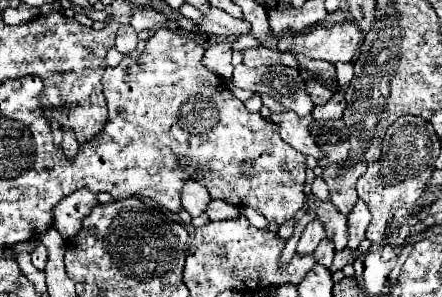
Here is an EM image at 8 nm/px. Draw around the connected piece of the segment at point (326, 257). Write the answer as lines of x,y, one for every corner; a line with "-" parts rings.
322,239
314,251
314,257
318,263
322,263
324,267
332,265
332,257
334,257
334,245
330,245
328,239

